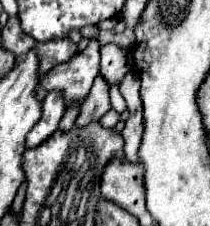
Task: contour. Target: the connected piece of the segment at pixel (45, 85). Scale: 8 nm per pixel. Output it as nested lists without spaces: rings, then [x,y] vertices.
[[[91,41],[85,51],[71,57],[71,61],[53,67],[45,77],[41,77],[35,91],[37,93],[59,91],[67,107],[81,105],[89,95],[89,89],[97,75],[99,75],[99,43]]]

